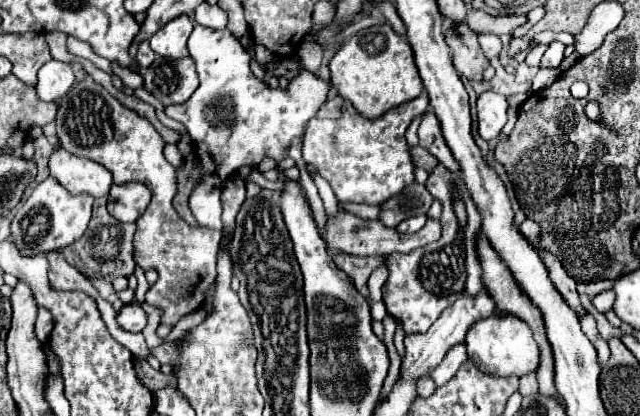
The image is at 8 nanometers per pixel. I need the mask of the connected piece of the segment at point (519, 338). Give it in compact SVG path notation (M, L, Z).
M493 313L491 317L481 319L479 323L473 323L467 331L465 345L467 345L469 359L483 373L489 373L489 375L501 375L501 377L517 375L517 377L523 377L531 371L535 371L537 365L539 365L539 347L533 339L533 333L527 327L527 323L523 323L515 315Z

